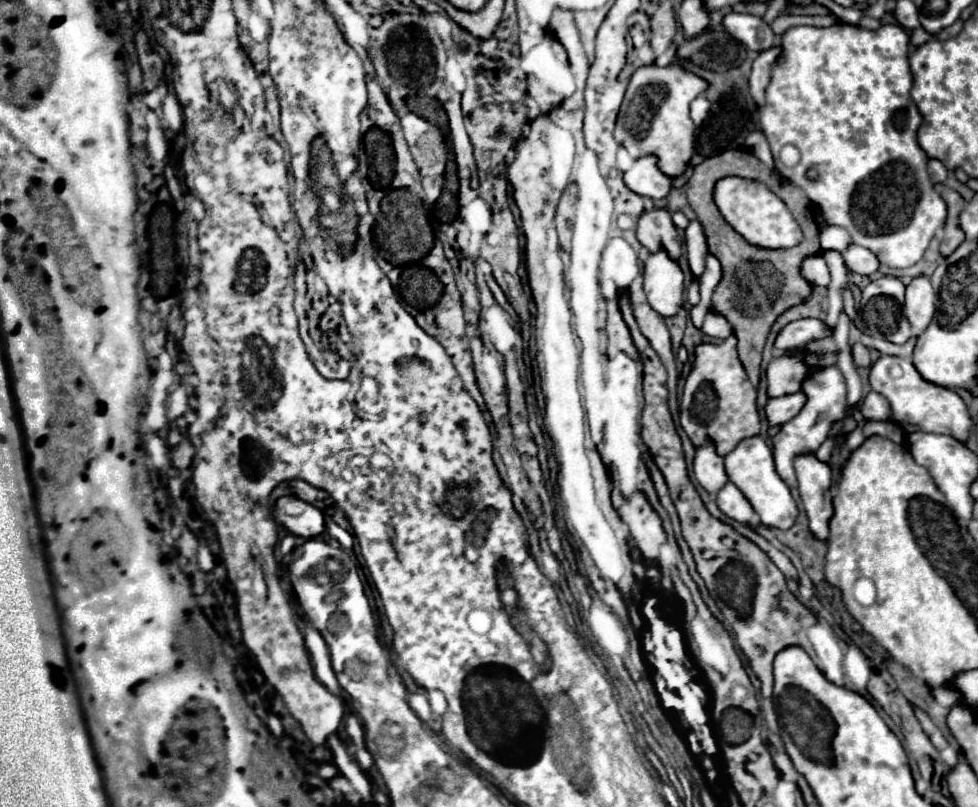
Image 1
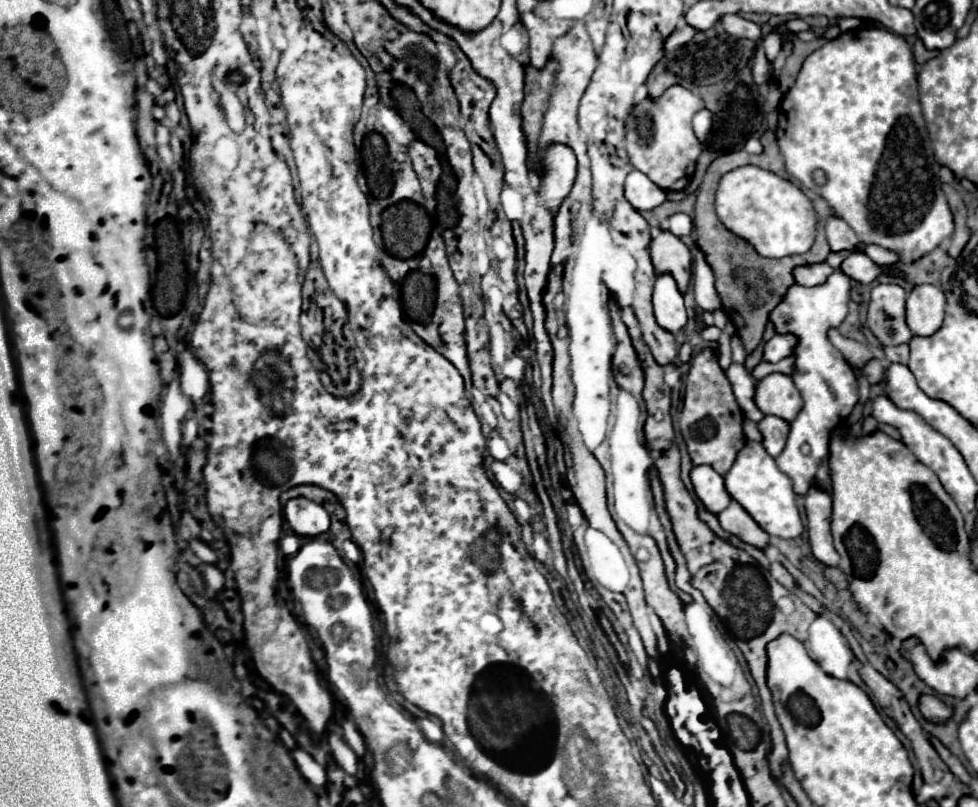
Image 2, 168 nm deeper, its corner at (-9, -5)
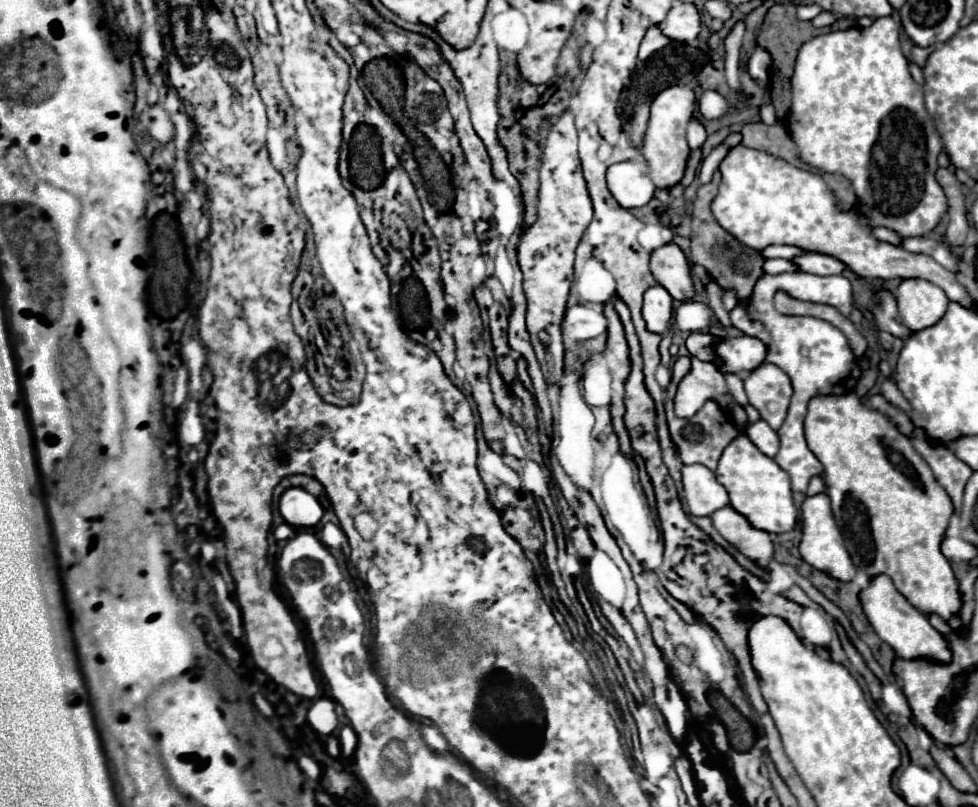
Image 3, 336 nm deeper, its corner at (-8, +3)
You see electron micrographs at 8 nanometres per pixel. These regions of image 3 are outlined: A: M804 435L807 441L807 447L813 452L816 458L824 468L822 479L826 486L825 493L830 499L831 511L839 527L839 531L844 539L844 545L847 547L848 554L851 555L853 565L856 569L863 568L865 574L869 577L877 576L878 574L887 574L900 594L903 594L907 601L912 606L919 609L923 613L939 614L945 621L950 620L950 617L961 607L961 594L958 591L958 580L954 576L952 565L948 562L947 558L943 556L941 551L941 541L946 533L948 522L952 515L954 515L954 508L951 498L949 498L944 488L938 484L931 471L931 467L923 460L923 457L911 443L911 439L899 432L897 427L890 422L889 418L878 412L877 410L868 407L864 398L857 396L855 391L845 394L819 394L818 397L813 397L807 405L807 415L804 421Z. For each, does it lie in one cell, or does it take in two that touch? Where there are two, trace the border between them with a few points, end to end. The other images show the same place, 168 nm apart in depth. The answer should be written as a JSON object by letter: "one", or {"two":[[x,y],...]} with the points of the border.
{"A":"one"}

